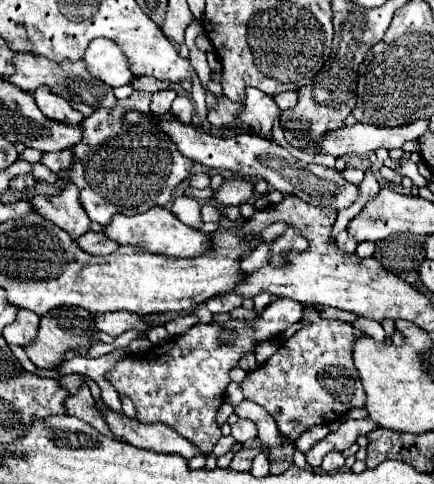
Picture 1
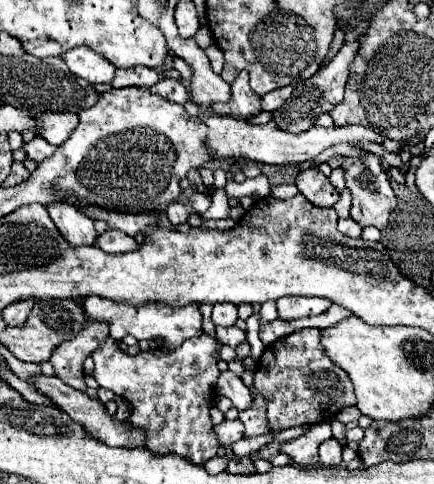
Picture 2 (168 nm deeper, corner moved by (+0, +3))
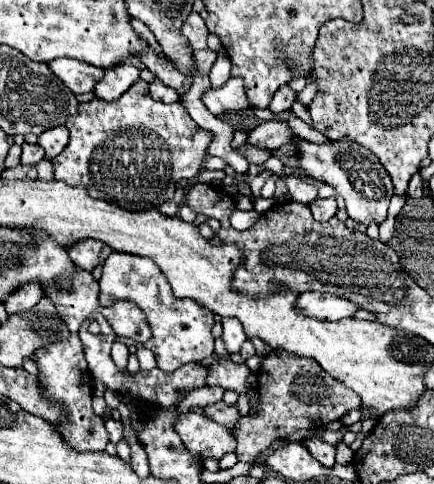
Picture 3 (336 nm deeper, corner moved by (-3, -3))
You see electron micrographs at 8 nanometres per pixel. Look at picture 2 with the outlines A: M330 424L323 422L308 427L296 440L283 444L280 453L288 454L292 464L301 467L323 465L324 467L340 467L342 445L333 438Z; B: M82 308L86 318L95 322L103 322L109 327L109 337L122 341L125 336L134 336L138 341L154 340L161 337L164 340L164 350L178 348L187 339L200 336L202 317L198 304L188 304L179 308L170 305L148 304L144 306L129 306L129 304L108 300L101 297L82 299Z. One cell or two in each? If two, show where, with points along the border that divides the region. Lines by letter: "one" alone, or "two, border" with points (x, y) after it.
A: two, border (332, 438), (325, 439), (318, 446), (319, 463)
B: one

